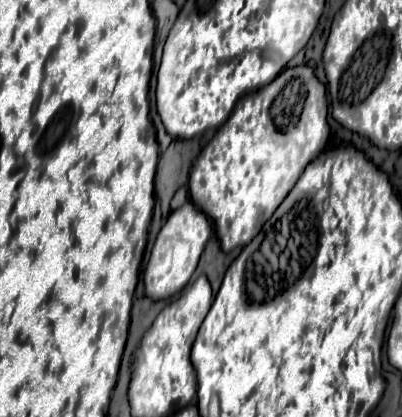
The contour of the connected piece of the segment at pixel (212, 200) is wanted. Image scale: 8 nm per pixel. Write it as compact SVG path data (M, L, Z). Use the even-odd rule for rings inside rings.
M307 66L285 68L271 84L239 100L235 112L219 128L215 138L203 148L189 174L189 198L211 218L223 252L231 252L235 246L247 246L261 232L263 224L291 192L307 164L325 150L327 142L329 124L325 86Z

